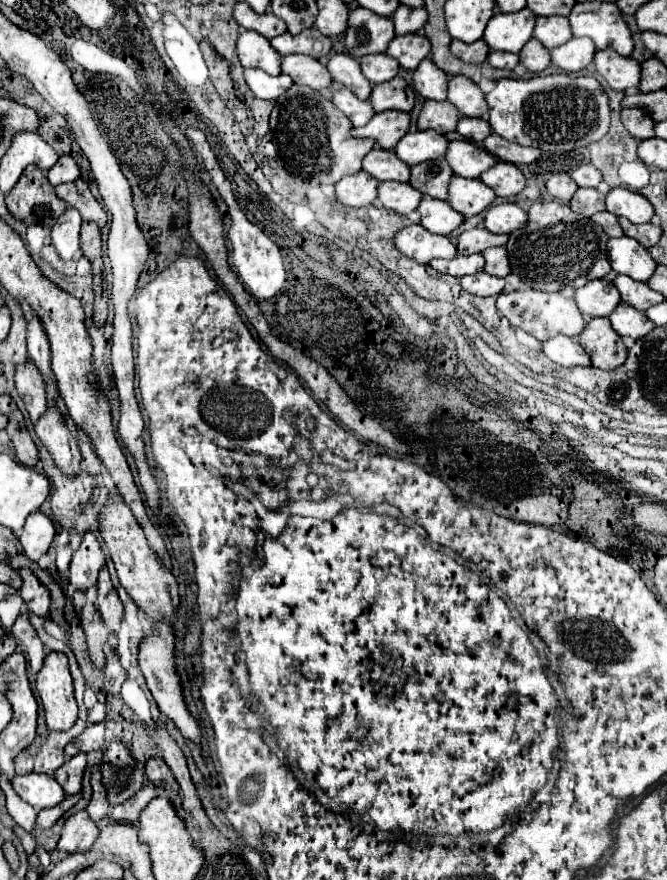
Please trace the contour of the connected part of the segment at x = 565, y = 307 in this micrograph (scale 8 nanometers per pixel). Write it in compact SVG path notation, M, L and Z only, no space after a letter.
M526 288L526 290L500 294L498 296L498 310L504 318L508 318L508 322L514 328L528 332L530 336L534 334L534 338L538 338L540 342L550 340L558 334L580 336L580 332L586 326L586 320L582 318L582 312L578 310L576 300L566 298L560 292L540 292L540 290L534 290L534 288Z

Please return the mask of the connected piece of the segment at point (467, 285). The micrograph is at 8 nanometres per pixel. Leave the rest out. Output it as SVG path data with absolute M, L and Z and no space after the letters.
M486 272L460 278L460 284L466 292L474 296L498 296L504 290L504 280L498 276L490 276Z

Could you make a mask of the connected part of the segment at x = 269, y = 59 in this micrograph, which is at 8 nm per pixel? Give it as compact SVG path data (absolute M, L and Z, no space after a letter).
M242 32L238 38L238 56L244 68L262 68L278 76L282 56L270 46L270 40L258 32Z

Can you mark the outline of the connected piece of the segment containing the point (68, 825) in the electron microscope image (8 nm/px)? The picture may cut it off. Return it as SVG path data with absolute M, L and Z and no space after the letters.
M86 810L74 812L64 822L62 836L60 836L60 842L58 842L58 850L64 850L68 854L72 854L72 852L86 852L86 850L92 848L92 844L98 838L98 834L100 834L98 826L88 816Z

